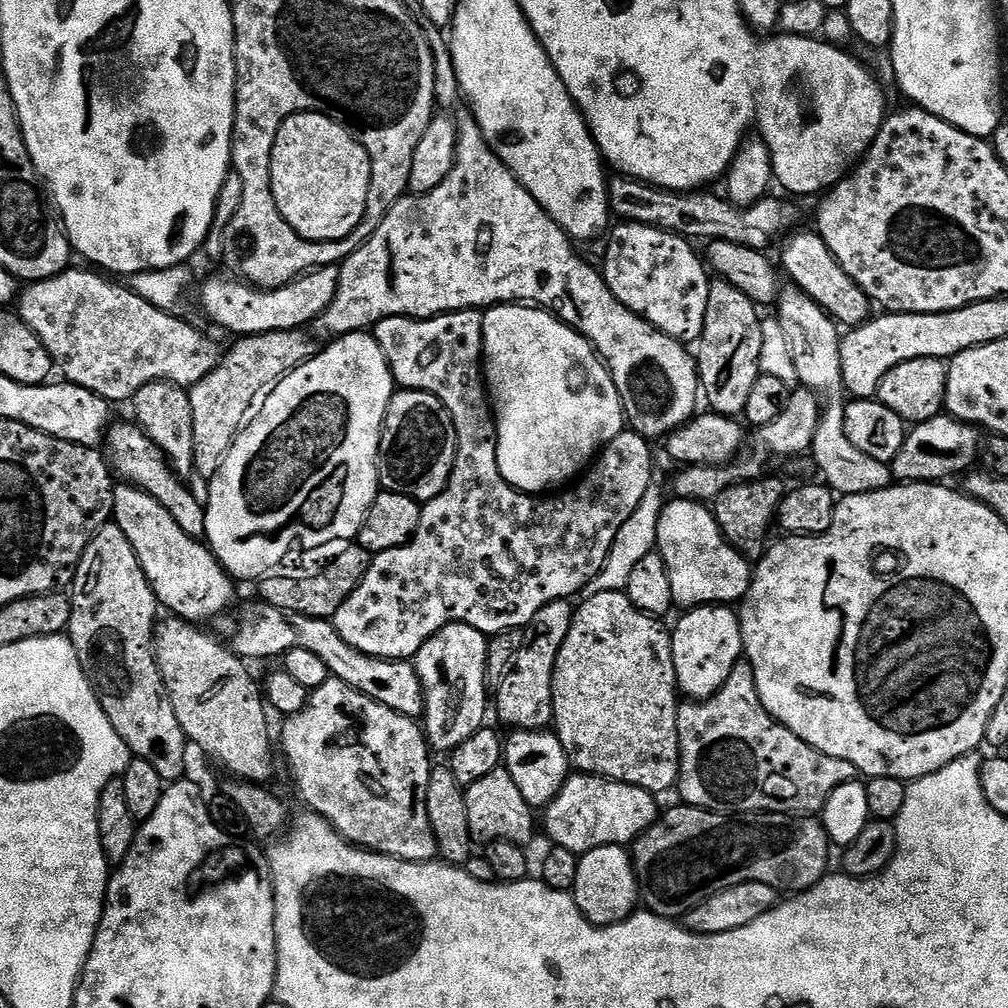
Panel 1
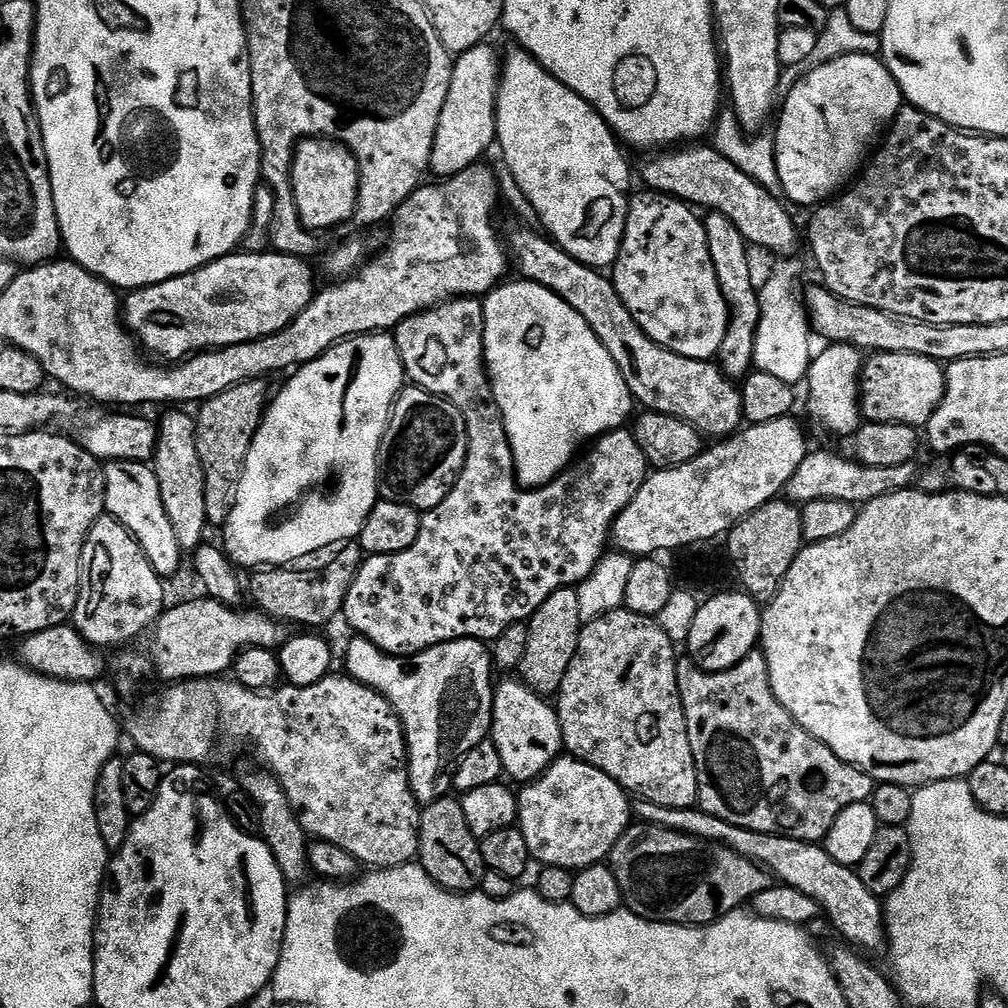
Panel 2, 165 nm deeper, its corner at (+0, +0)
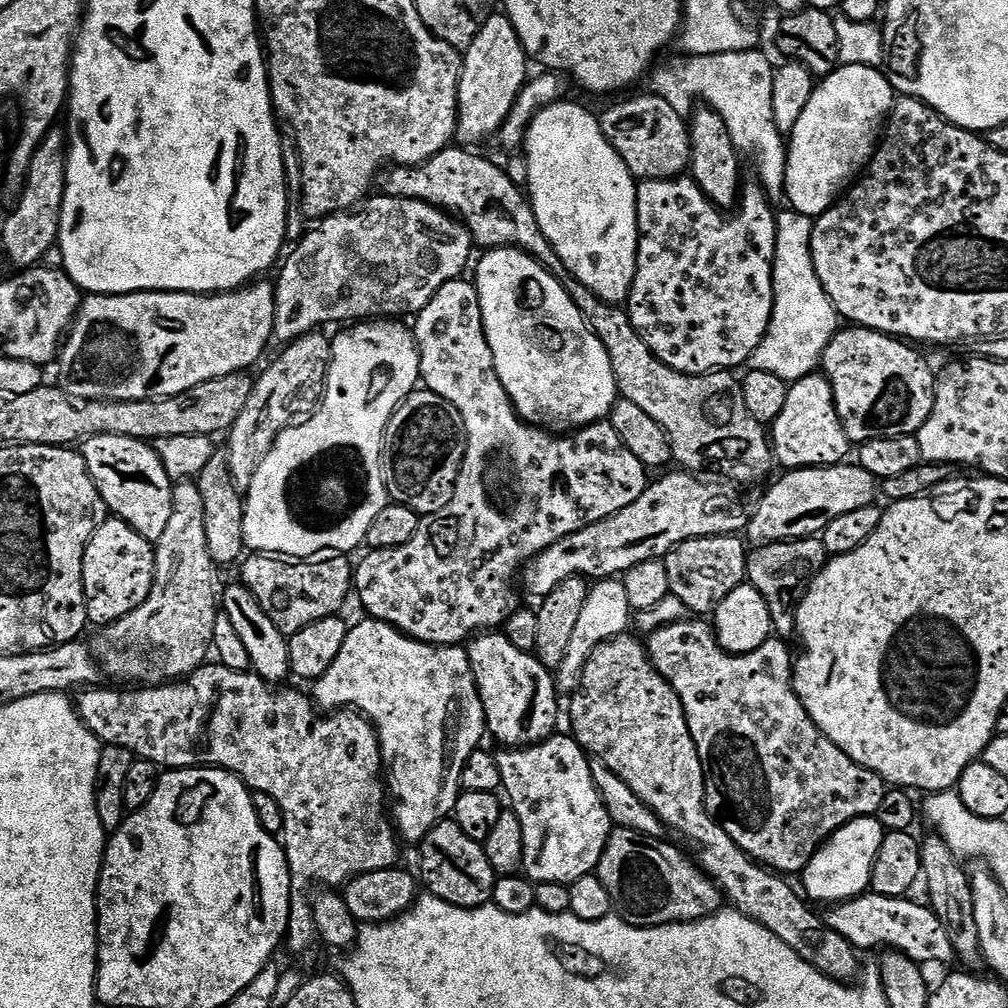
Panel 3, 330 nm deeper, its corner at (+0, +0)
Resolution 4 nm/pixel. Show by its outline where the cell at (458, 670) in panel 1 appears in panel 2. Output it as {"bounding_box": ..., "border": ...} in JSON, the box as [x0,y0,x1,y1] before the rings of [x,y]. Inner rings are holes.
{"bounding_box":[347,638,494,805],"border":[[[352,638],[348,644],[347,675],[359,684],[366,684],[375,692],[381,692],[400,717],[404,727],[404,739],[408,745],[408,777],[412,793],[421,805],[443,800],[453,791],[452,771],[454,765],[474,746],[489,735],[492,726],[492,693],[494,691],[494,665],[490,648],[483,640],[447,640],[425,652],[413,656],[389,656],[369,640]]]}

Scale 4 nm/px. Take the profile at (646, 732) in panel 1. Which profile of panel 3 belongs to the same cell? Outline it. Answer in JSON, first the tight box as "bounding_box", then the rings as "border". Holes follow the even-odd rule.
{"bounding_box":[571,634,861,982],"border":[[[632,634],[616,636],[612,640],[602,642],[590,654],[590,658],[586,662],[586,666],[582,670],[582,678],[580,684],[576,687],[576,691],[571,693],[572,700],[572,729],[571,735],[580,743],[580,747],[588,753],[589,757],[606,762],[606,766],[610,766],[610,770],[614,774],[618,774],[622,778],[622,782],[626,782],[626,786],[630,786],[630,790],[634,790],[634,794],[638,794],[638,798],[642,798],[642,802],[650,810],[654,810],[654,814],[659,820],[664,823],[665,829],[677,832],[680,836],[685,836],[690,843],[696,844],[696,848],[700,851],[698,855],[698,863],[704,869],[704,873],[710,876],[712,880],[720,887],[723,899],[728,900],[733,909],[742,913],[743,916],[748,916],[754,922],[758,922],[762,926],[766,926],[766,930],[770,930],[770,934],[774,934],[778,938],[782,938],[782,942],[786,942],[786,946],[790,946],[790,950],[794,950],[794,954],[798,954],[798,958],[802,958],[806,962],[810,962],[810,966],[814,966],[822,974],[826,974],[831,980],[839,980],[841,982],[852,982],[856,975],[860,972],[860,956],[861,953],[850,943],[846,938],[842,938],[842,934],[838,934],[838,930],[834,930],[828,924],[827,919],[823,915],[820,916],[815,912],[817,909],[811,903],[806,902],[805,897],[799,891],[796,892],[787,884],[783,875],[777,874],[764,867],[763,864],[757,864],[752,857],[747,856],[743,850],[734,842],[734,838],[730,838],[730,834],[726,834],[726,830],[722,830],[722,826],[718,824],[708,812],[708,808],[704,804],[704,771],[702,770],[702,762],[698,758],[698,750],[694,746],[694,738],[688,729],[686,722],[686,714],[682,702],[678,698],[678,694],[668,685],[668,680],[662,678],[662,674],[652,664],[652,659],[648,656],[648,649],[643,643],[640,644],[632,637]]]}

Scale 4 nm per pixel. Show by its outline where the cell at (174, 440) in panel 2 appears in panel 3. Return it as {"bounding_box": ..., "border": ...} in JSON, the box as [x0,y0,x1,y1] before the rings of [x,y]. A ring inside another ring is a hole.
{"bounding_box":[94,479,218,686],"border":[[[185,479],[173,487],[170,523],[166,530],[162,530],[162,538],[154,542],[154,551],[154,582],[146,602],[115,624],[107,625],[94,643],[95,655],[105,673],[110,672],[118,680],[140,680],[136,682],[144,686],[159,686],[189,676],[204,665],[213,651],[214,622],[218,611],[218,565],[210,558],[210,546],[206,546],[206,506],[202,506],[199,483]]]}

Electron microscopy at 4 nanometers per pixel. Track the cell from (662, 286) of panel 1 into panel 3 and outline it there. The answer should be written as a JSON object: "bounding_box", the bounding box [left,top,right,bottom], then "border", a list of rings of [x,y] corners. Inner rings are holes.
{"bounding_box":[626,174,776,376],"border":[[[681,174],[671,180],[642,180],[636,186],[636,217],[638,218],[638,254],[636,255],[636,273],[632,289],[626,301],[626,311],[634,330],[646,342],[646,346],[666,366],[678,370],[687,376],[705,376],[708,372],[736,370],[736,367],[747,365],[748,359],[758,350],[774,310],[774,270],[772,263],[776,257],[776,217],[774,204],[759,183],[745,183],[742,188],[742,199],[735,209],[736,216],[725,214],[716,205],[709,202],[696,181]]]}

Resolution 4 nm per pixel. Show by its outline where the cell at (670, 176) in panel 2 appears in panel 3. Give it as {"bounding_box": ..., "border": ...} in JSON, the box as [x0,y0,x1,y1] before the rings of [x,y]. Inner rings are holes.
{"bounding_box":[598,94,692,181],"border":[[[653,94],[645,95],[620,100],[604,113],[601,111],[598,116],[600,128],[637,181],[671,180],[690,168],[692,147],[688,125],[668,102]]]}

